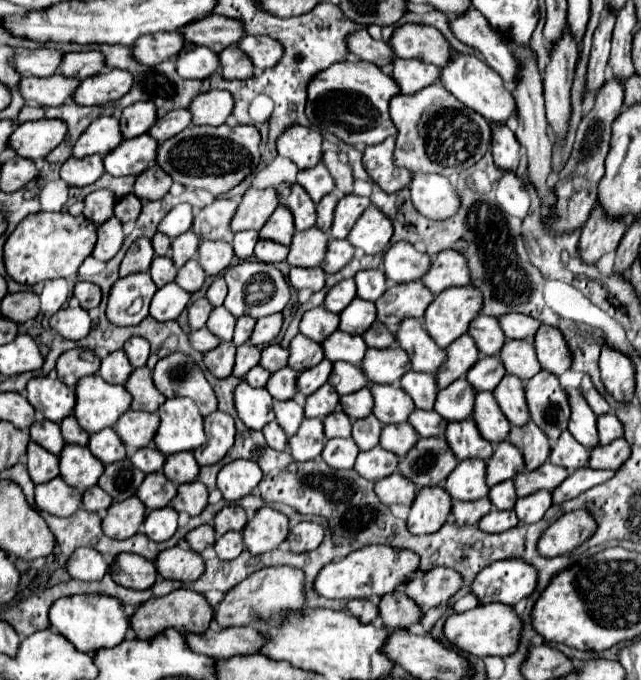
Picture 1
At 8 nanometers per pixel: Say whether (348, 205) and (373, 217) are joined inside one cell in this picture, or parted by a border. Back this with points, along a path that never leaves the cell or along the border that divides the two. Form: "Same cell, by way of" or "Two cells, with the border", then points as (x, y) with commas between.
Two cells, with the border (347, 239), (357, 220), (372, 205)

